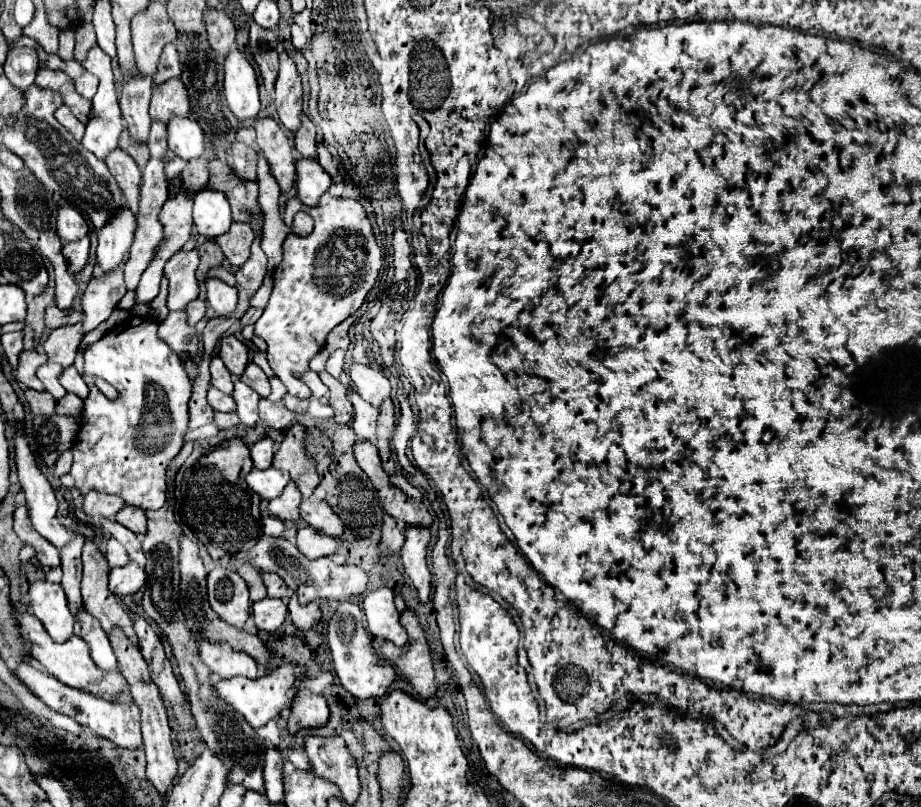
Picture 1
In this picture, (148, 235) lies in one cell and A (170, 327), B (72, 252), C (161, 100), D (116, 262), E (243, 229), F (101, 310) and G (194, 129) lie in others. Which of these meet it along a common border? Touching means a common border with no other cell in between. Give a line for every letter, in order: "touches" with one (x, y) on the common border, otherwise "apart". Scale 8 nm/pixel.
A: apart
B: apart
C: touches (159, 122)
D: touches (133, 241)
E: apart
F: touches (123, 280)
G: touches (167, 138)

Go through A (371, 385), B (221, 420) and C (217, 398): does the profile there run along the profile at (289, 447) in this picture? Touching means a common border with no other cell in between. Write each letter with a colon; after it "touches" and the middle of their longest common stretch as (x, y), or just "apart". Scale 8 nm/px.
A: apart
B: apart
C: apart

